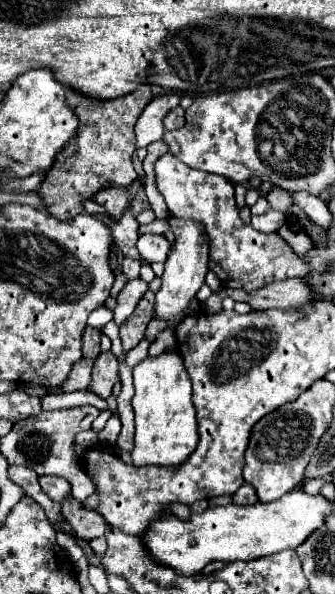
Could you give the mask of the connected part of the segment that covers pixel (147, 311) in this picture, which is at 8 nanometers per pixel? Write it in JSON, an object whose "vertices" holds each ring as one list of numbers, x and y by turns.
{"vertices":[[147,291,145,297,139,301,137,309,133,311,133,315,121,325,119,337,121,337,121,343,123,343,123,351,125,353,129,349,133,349,145,337,147,323,153,319,153,311,155,311,153,299,155,299,155,293,153,291]]}

